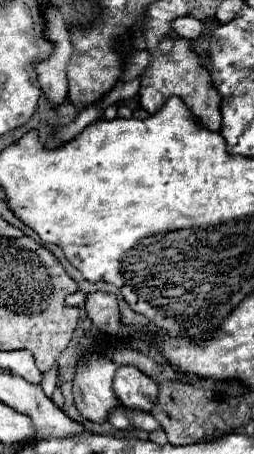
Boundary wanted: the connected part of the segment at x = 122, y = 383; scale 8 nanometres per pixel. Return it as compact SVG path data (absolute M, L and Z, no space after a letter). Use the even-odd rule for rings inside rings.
M119 365L115 371L113 391L121 405L129 409L149 411L153 397L157 397L157 383L131 365Z

